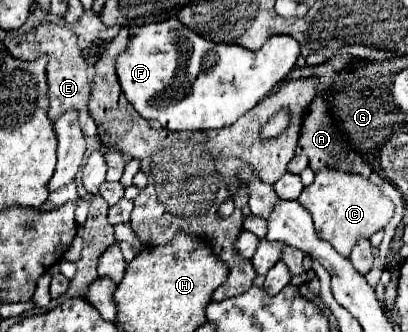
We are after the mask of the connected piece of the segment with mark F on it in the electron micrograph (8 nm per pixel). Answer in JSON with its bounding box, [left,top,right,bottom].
[116,18,300,130]

